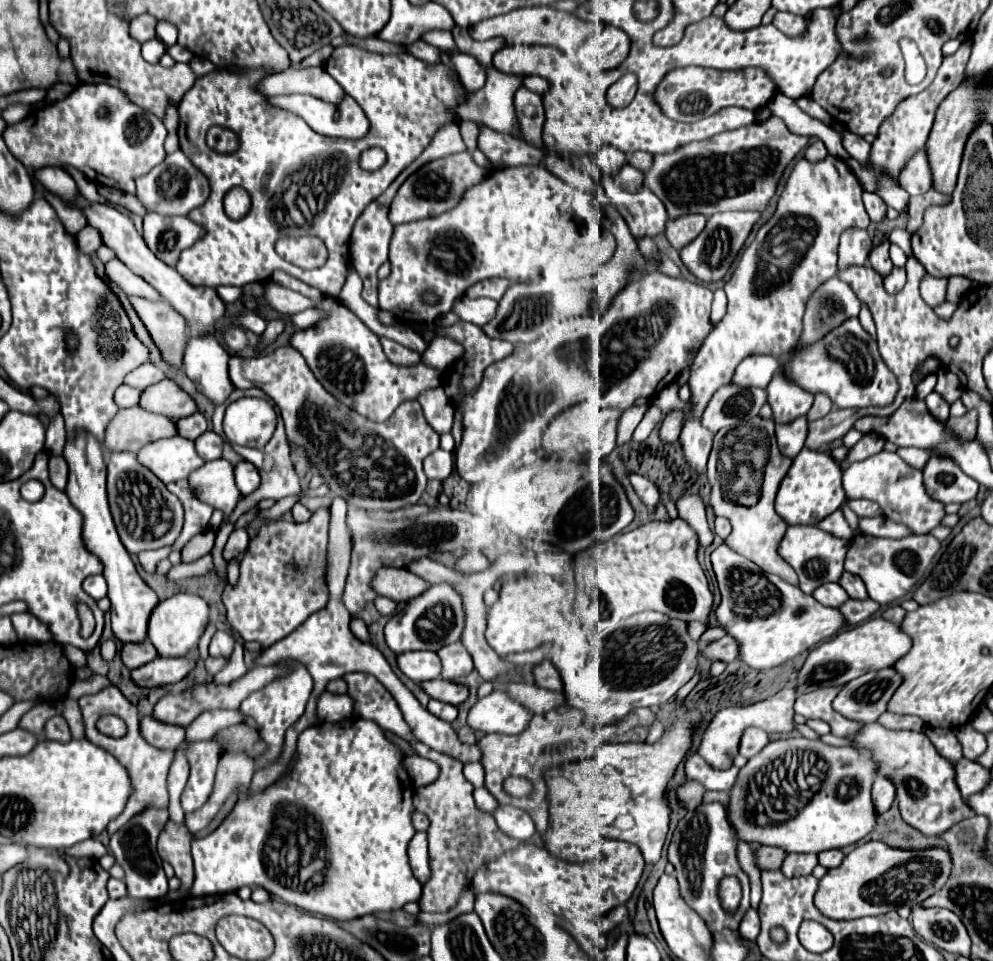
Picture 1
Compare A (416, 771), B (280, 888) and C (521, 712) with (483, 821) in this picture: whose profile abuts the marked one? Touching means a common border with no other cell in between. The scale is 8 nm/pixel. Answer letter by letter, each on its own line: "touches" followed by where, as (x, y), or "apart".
A: touches (438, 770)
B: touches (412, 799)
C: apart

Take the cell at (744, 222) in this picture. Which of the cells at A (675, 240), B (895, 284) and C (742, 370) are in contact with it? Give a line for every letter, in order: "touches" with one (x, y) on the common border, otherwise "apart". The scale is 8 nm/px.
A: touches (695, 237)
B: apart
C: apart

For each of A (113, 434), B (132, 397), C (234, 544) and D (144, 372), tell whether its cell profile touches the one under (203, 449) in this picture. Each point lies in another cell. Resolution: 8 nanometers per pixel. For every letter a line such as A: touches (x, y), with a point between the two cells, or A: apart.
A: apart
B: apart
C: apart
D: apart

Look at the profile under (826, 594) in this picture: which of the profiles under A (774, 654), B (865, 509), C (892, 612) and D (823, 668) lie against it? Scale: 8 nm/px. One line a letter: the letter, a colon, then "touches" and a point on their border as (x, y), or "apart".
A: touches (823, 604)
B: apart
C: apart
D: apart

